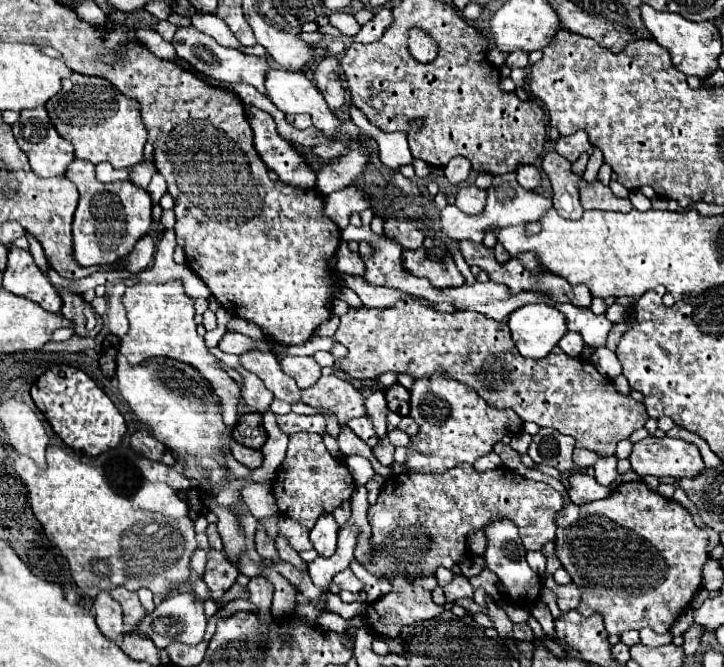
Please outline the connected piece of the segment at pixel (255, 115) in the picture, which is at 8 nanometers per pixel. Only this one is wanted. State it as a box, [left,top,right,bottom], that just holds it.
[246,105,316,189]

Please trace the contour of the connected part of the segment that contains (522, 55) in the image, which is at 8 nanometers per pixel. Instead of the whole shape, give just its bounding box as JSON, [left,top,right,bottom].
[506,51,528,67]

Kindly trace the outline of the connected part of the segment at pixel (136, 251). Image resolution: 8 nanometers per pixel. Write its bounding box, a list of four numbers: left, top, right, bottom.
[124,235,154,273]

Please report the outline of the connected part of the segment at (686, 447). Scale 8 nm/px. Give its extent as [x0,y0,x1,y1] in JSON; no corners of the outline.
[630,437,706,479]

